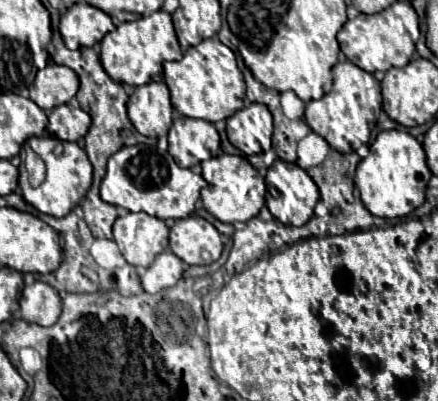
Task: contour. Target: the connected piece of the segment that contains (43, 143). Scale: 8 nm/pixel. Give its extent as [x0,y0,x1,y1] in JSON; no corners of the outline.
[19,136,93,216]

